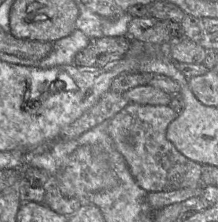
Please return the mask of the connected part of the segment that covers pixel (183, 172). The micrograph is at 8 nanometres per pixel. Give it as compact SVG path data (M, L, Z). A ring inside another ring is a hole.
M129 103L109 121L109 135L137 182L147 192L169 191L201 184L202 165L181 154L167 139L169 124L177 117L170 105Z

